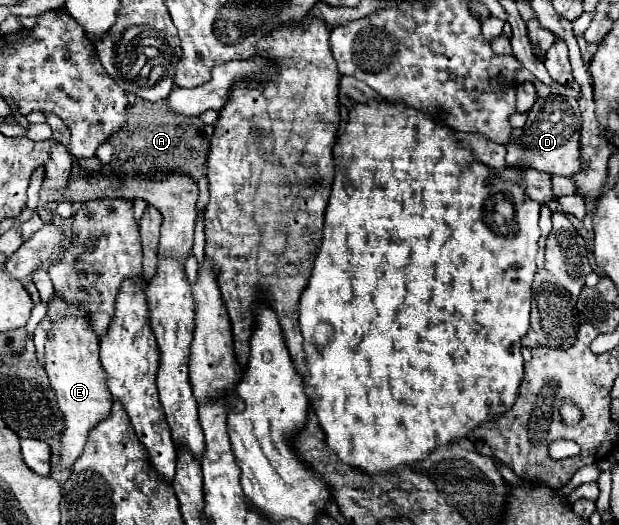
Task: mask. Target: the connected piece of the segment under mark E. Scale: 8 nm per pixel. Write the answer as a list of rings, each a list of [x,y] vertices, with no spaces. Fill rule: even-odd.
[[[53,294],[47,304],[47,316],[51,320],[51,332],[47,334],[47,354],[43,364],[65,416],[65,432],[61,434],[61,466],[71,468],[85,448],[89,430],[109,416],[113,398],[105,386],[105,372],[101,370],[99,360],[99,338],[91,330],[89,312],[83,306],[67,304],[59,294]]]

